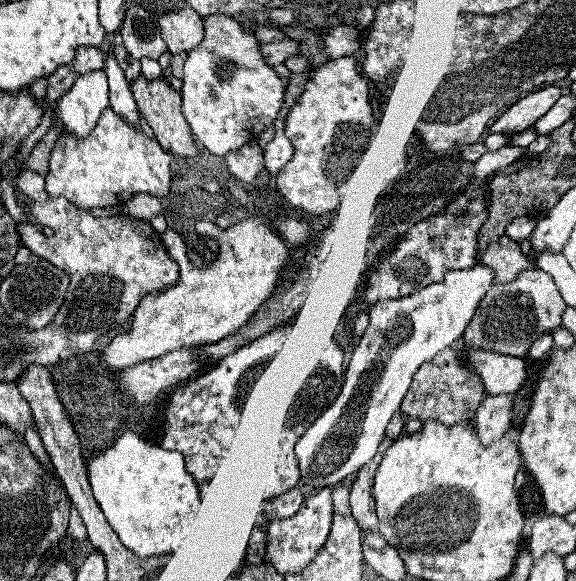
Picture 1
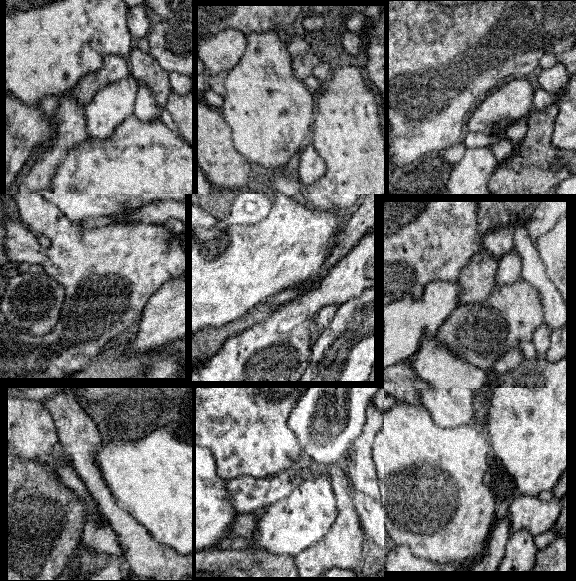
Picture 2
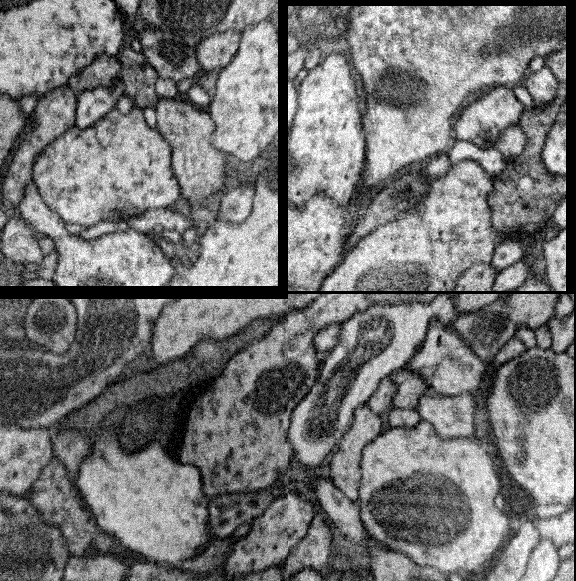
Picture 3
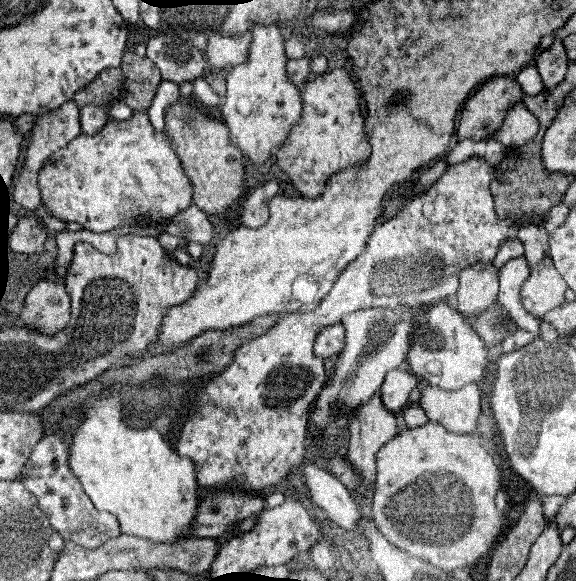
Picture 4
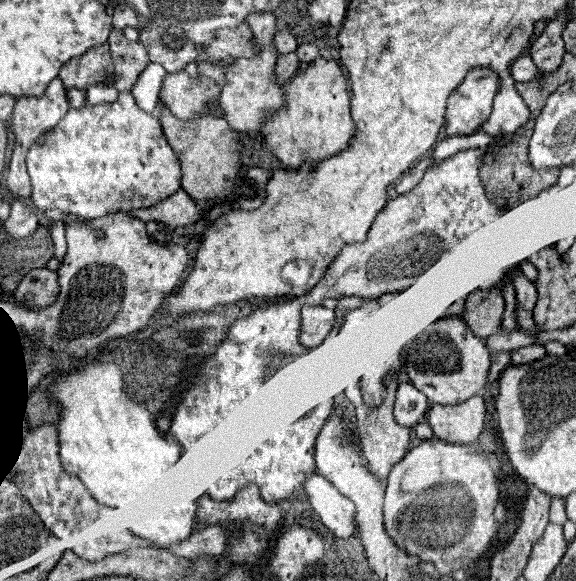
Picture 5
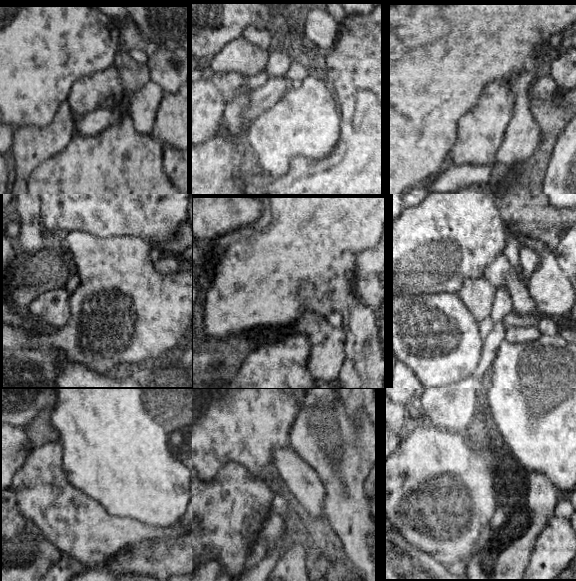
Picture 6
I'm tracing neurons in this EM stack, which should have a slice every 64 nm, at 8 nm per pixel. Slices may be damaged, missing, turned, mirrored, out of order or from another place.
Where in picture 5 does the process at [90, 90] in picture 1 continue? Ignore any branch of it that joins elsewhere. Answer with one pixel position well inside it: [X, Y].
[77, 98]

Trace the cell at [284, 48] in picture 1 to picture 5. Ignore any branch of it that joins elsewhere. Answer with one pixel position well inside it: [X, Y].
[288, 64]

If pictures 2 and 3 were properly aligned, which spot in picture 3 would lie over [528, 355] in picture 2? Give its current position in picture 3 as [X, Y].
[531, 348]

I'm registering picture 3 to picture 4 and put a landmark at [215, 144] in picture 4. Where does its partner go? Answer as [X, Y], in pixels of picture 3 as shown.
[204, 143]

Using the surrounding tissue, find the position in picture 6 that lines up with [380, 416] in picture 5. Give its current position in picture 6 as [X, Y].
[361, 402]

